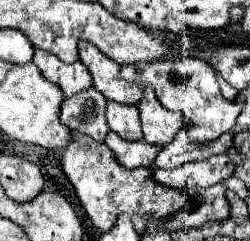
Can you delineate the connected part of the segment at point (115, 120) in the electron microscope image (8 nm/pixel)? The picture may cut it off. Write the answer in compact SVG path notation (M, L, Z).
M108 102L106 120L108 120L110 130L116 132L120 138L124 138L124 140L142 140L138 106Z

